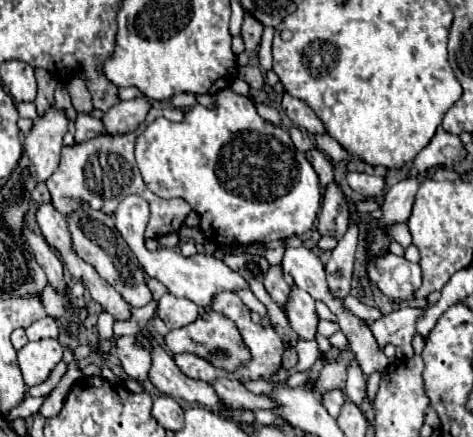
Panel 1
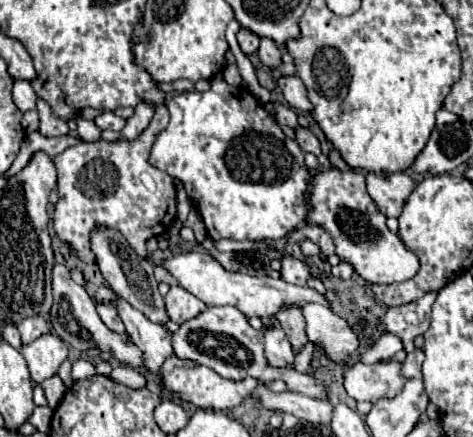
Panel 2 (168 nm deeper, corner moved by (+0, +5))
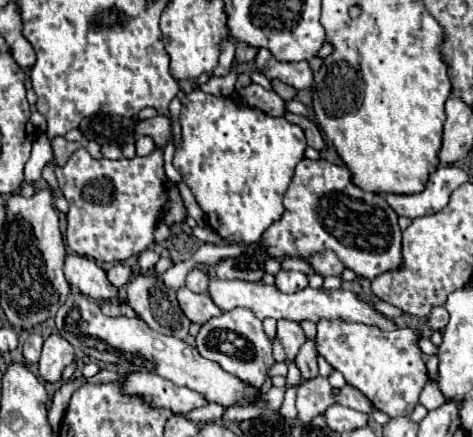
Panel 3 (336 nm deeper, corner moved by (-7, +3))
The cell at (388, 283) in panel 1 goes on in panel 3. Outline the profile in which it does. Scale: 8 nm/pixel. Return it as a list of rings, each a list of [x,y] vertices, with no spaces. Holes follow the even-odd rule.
[[[303,158],[297,168],[295,176],[291,180],[291,186],[283,198],[285,214],[279,222],[275,222],[261,240],[261,250],[265,250],[271,256],[299,256],[309,260],[315,252],[321,248],[333,250],[339,260],[351,268],[357,276],[363,278],[377,278],[383,272],[399,270],[403,266],[401,256],[401,230],[397,226],[397,214],[393,208],[383,200],[383,196],[377,196],[375,192],[365,192],[359,186],[353,184],[353,176],[345,166],[335,166],[327,160],[307,160]]]

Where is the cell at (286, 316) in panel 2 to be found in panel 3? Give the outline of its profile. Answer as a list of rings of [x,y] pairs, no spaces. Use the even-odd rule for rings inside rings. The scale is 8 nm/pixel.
[[[307,338],[305,344],[301,346],[297,358],[295,358],[295,364],[299,366],[301,376],[303,376],[305,380],[317,376],[317,356],[319,356],[319,354],[317,354],[317,344],[315,344],[315,340],[309,340],[309,338]]]

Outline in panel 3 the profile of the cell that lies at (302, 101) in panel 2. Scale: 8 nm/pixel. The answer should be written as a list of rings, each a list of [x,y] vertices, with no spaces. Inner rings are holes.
[[[267,48],[259,50],[255,64],[269,80],[277,78],[295,90],[309,90],[313,84],[313,72],[307,62],[279,62],[267,52]]]

